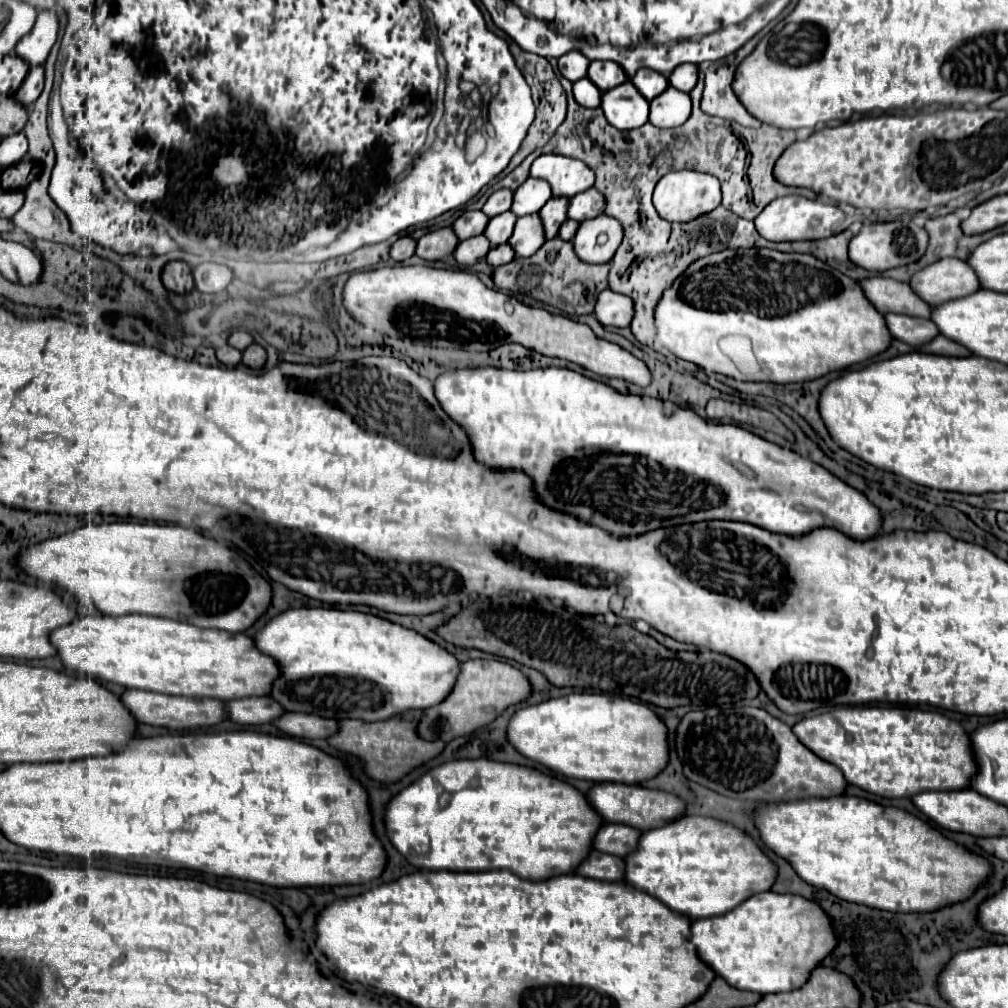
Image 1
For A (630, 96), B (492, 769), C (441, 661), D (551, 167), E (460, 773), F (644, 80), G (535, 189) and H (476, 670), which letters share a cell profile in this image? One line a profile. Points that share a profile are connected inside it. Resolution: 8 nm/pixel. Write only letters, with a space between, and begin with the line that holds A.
A
B E
C
D
F
G
H

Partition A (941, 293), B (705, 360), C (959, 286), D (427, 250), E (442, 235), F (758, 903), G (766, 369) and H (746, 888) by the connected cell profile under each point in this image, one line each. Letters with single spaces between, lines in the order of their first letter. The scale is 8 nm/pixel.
A C
B G
D E
F
H

